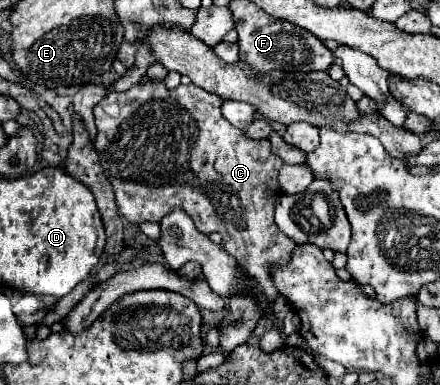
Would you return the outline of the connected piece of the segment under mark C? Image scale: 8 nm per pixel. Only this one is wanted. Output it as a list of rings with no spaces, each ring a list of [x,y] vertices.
[[[145,77],[141,83],[133,85],[131,89],[127,89],[127,91],[123,91],[123,93],[109,93],[103,101],[99,101],[99,103],[95,105],[93,115],[95,115],[95,123],[97,123],[97,131],[99,131],[99,133],[97,133],[97,139],[95,139],[95,149],[97,149],[97,155],[99,155],[99,159],[101,159],[101,167],[103,167],[103,171],[105,171],[105,177],[107,177],[109,183],[113,185],[115,201],[117,201],[117,207],[119,207],[119,215],[121,215],[123,219],[127,219],[129,223],[141,225],[141,223],[145,223],[145,221],[159,221],[159,219],[163,219],[171,209],[181,207],[181,209],[193,219],[195,227],[197,227],[199,231],[203,231],[205,235],[209,235],[209,233],[213,233],[213,231],[221,233],[221,237],[223,237],[223,243],[221,243],[223,249],[225,249],[231,257],[235,257],[237,263],[241,263],[241,267],[245,269],[247,275],[251,275],[251,277],[257,281],[259,289],[269,297],[269,301],[275,301],[277,289],[275,289],[275,285],[273,285],[273,281],[271,281],[271,277],[269,277],[269,269],[271,269],[273,265],[281,265],[281,263],[285,265],[285,263],[289,261],[289,257],[291,257],[295,245],[297,245],[293,239],[289,239],[285,233],[281,233],[281,229],[279,229],[279,227],[275,225],[275,221],[273,221],[273,207],[275,207],[275,201],[277,201],[277,197],[283,193],[281,187],[279,187],[279,181],[277,181],[277,175],[279,175],[279,169],[283,167],[283,161],[277,159],[277,155],[273,155],[273,151],[271,151],[271,147],[269,147],[269,139],[249,139],[249,137],[245,137],[243,131],[235,129],[229,121],[225,121],[223,115],[221,115],[221,103],[225,103],[225,101],[223,101],[219,95],[213,95],[213,93],[209,93],[209,91],[205,91],[205,89],[201,89],[201,87],[197,87],[197,85],[193,85],[193,83],[189,83],[189,85],[179,85],[177,89],[167,89],[163,81],[147,79],[147,77]]]

